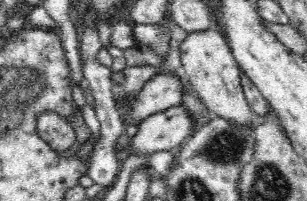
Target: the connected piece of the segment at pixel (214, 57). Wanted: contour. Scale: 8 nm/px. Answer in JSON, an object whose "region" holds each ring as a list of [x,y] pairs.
{"region":[[[211,28],[188,33],[180,44],[180,59],[180,71],[212,116],[221,117],[237,126],[252,124],[255,115],[245,99],[240,81],[241,69],[219,31]]]}

